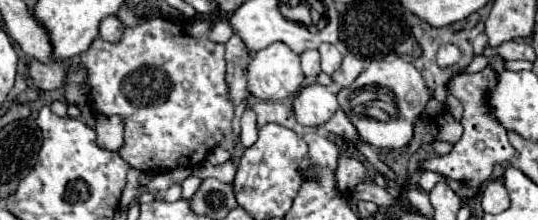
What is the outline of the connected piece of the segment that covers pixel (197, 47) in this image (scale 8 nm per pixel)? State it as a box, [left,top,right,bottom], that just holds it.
[79,16,245,170]

